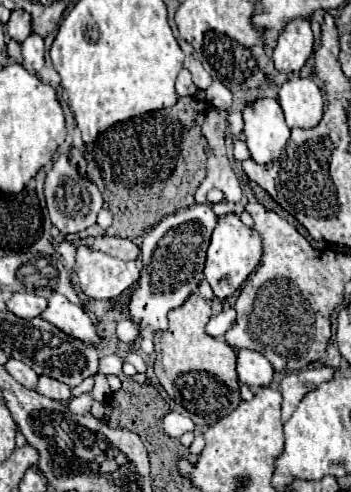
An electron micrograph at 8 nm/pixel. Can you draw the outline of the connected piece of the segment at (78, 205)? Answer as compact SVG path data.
M60 155L54 161L54 167L50 169L50 173L46 175L46 183L44 183L44 191L46 191L46 203L48 203L48 211L50 211L50 219L52 223L60 229L62 235L66 233L82 233L86 231L90 225L96 223L96 215L104 205L102 193L98 191L98 187L84 179L68 161L66 155Z

